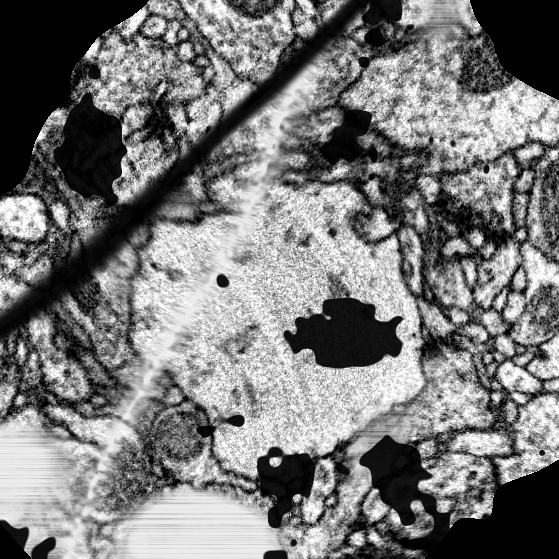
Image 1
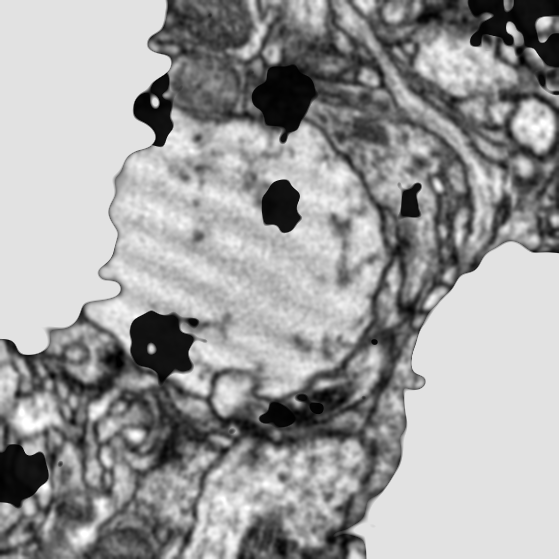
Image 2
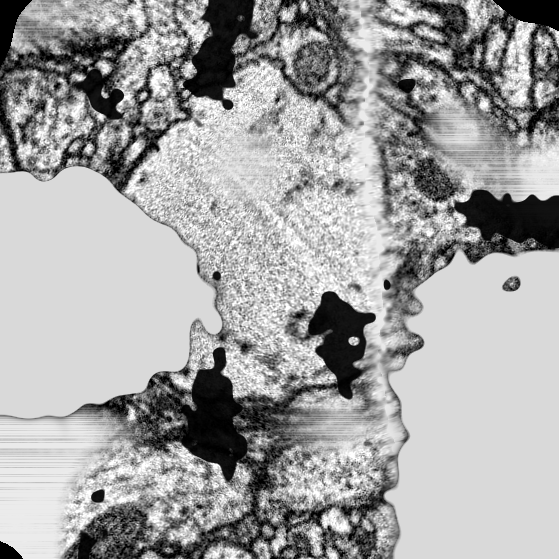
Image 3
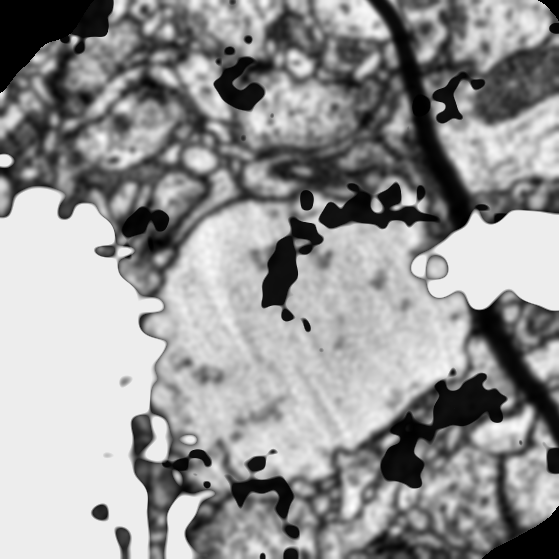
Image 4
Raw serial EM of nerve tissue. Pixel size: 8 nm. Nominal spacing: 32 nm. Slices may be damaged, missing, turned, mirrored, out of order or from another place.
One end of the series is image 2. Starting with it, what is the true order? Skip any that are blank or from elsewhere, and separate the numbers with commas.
2, 1, 3, 4

